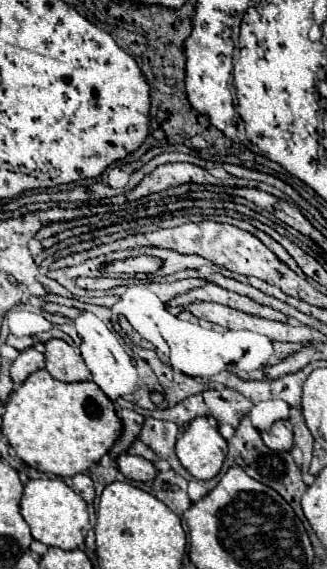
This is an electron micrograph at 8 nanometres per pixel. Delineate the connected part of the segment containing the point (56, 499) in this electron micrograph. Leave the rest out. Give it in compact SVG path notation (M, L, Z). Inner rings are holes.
M45 477L45 479L31 479L25 485L23 499L21 499L21 515L31 527L33 539L49 545L59 547L65 551L83 547L85 535L91 529L87 503L77 495L69 485L65 485L59 477Z

